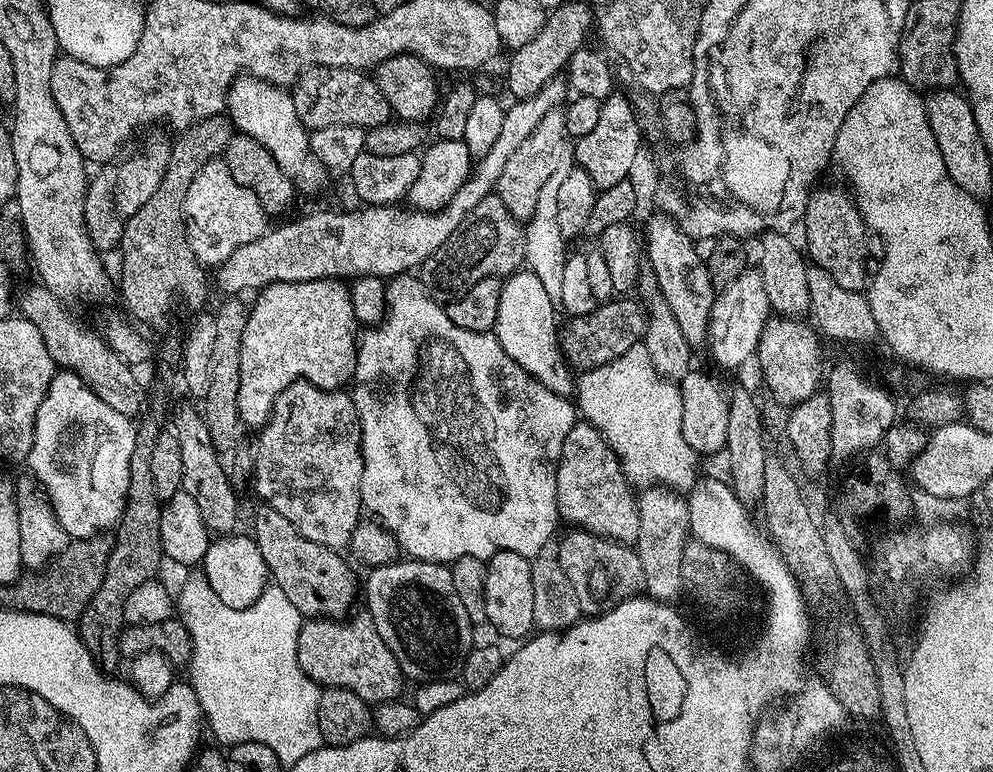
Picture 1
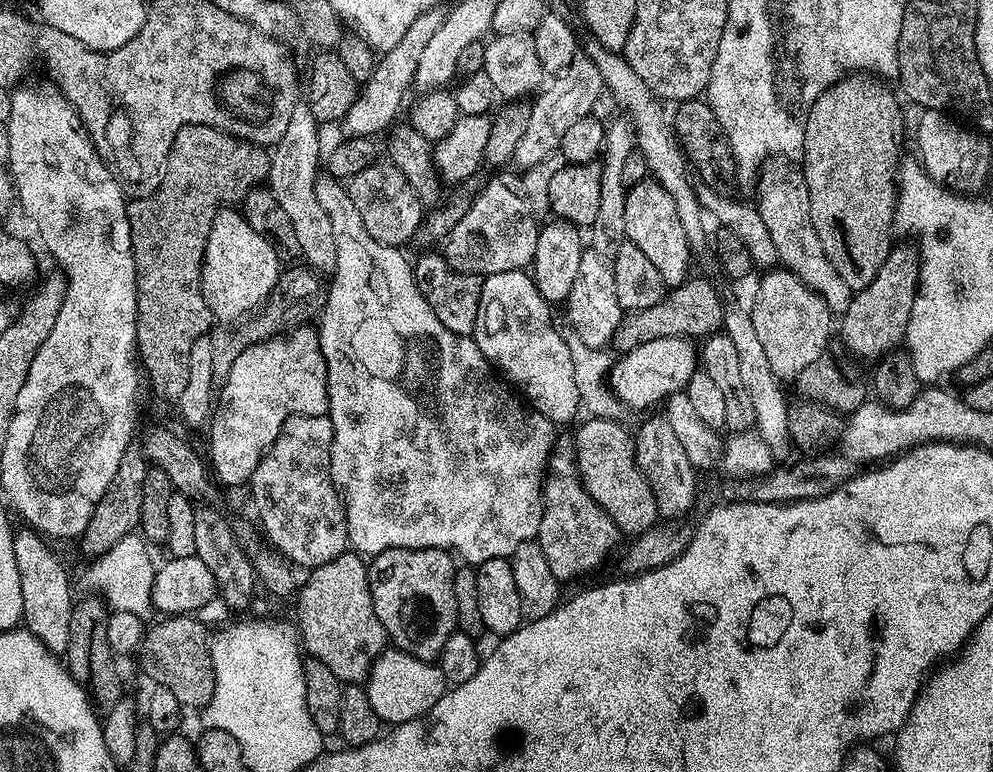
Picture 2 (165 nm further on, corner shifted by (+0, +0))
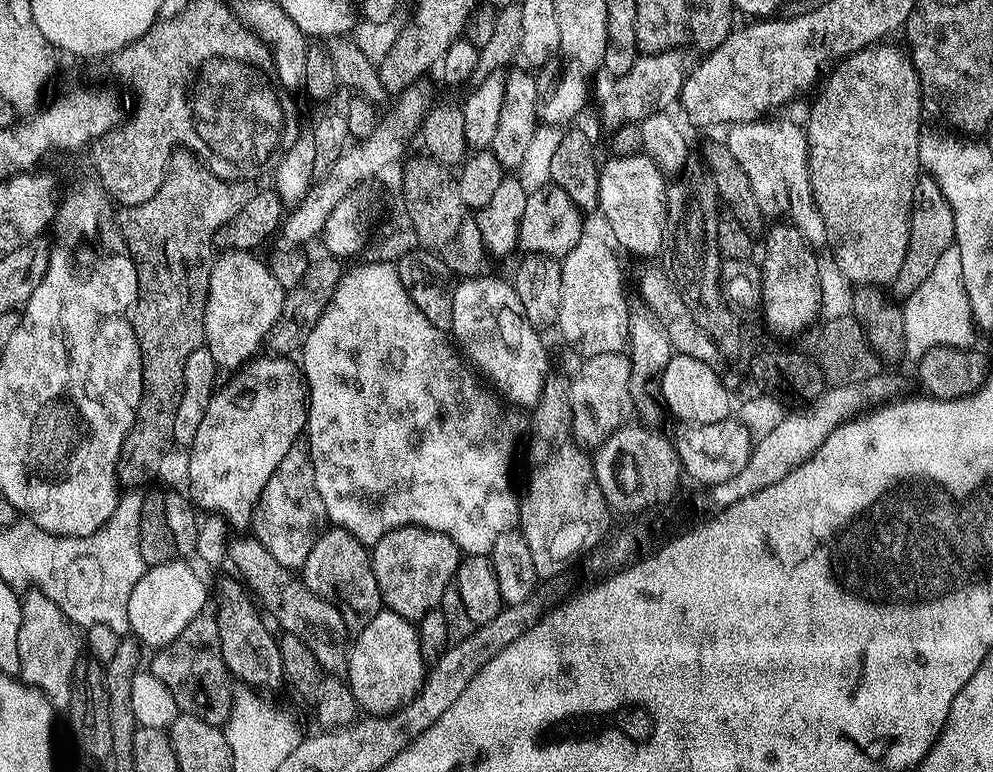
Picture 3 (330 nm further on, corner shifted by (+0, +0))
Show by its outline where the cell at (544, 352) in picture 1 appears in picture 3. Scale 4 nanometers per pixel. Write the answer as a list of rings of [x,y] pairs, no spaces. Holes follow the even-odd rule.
[[[489,274],[463,279],[455,285],[451,304],[451,335],[465,359],[498,388],[513,405],[535,407],[550,373],[548,352],[535,329],[515,305],[515,285]]]

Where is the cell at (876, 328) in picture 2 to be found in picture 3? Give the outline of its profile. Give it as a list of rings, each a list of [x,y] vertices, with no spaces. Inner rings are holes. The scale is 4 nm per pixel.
[[[924,174],[916,181],[914,198],[912,199],[912,217],[908,220],[908,245],[906,258],[902,258],[902,270],[898,270],[898,278],[893,280],[890,288],[906,298],[930,278],[930,270],[938,266],[938,258],[946,249],[953,247],[956,239],[954,226],[954,210],[950,210],[950,202],[946,202],[946,194],[938,186],[938,182],[931,176]]]

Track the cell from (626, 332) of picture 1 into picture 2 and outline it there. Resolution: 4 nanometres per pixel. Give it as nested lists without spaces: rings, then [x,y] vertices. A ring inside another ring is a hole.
[[[689,278],[683,284],[665,291],[664,297],[654,302],[654,306],[646,306],[646,310],[628,312],[624,319],[620,320],[612,336],[613,349],[616,348],[617,353],[623,354],[642,346],[642,342],[654,342],[654,338],[671,336],[707,338],[723,329],[725,307],[710,281]]]

